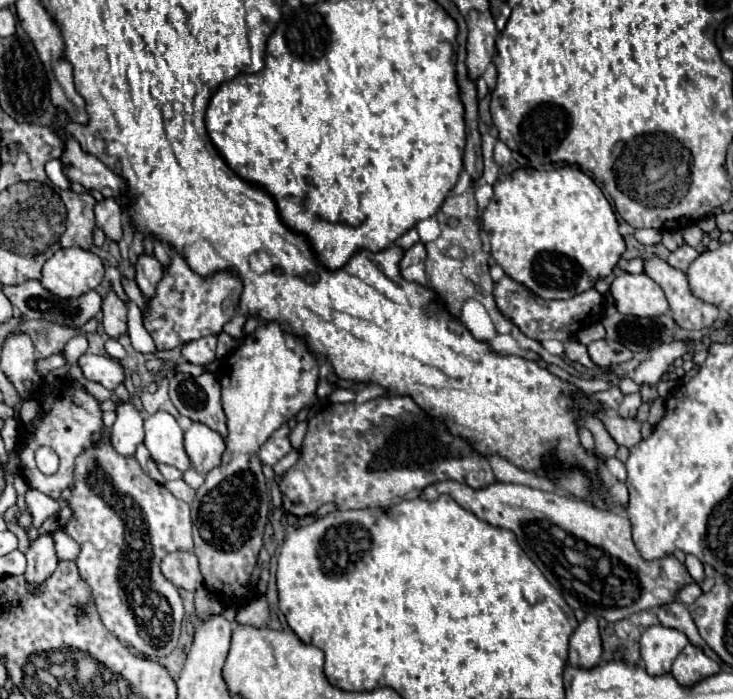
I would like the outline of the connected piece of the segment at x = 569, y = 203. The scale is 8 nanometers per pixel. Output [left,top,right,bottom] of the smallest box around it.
[483,166,625,300]

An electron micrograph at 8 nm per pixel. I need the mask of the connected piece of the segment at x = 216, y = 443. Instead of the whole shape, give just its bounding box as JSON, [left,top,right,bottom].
[185,422,223,472]

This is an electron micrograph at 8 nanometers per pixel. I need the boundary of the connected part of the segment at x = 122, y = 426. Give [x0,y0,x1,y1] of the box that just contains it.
[111,400,143,456]

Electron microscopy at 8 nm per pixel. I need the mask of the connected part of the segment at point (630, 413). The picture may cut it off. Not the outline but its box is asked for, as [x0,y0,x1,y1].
[619,394,641,418]

